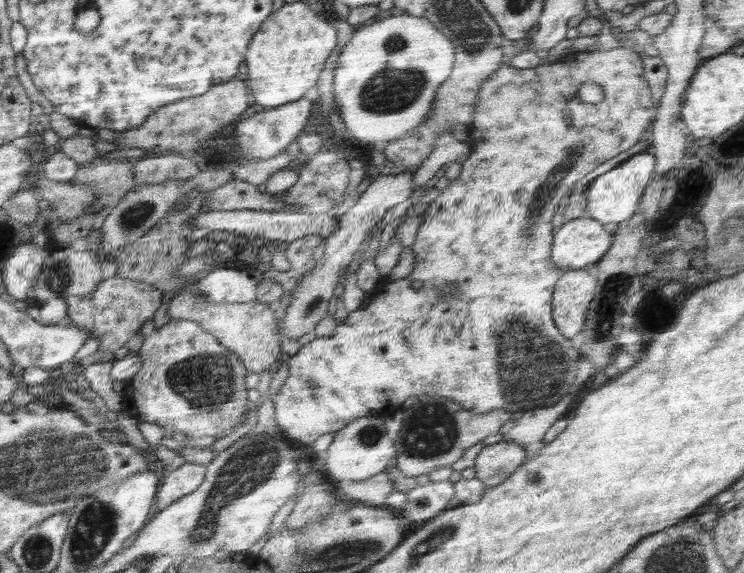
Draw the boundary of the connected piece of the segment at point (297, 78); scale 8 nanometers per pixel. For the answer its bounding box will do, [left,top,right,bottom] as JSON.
[245,2,337,107]

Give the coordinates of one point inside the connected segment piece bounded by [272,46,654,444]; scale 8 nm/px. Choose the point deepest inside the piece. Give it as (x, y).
(490, 232)

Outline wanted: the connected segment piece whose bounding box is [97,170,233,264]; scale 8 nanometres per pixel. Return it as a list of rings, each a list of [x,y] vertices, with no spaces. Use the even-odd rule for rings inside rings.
[[[201,172],[200,174],[190,178],[190,179],[176,179],[176,180],[167,180],[160,184],[156,183],[140,183],[140,185],[134,185],[120,201],[116,204],[116,208],[108,214],[108,217],[104,219],[104,223],[99,228],[102,232],[102,241],[100,241],[100,250],[98,254],[104,264],[109,262],[109,258],[112,258],[112,255],[116,250],[136,242],[136,240],[142,237],[142,234],[146,234],[170,208],[174,205],[174,202],[192,192],[192,190],[198,190],[202,193],[212,189],[216,189],[224,183],[232,179],[232,172]]]

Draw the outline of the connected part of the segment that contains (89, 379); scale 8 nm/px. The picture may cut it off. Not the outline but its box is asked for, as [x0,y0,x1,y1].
[81,362,123,412]

